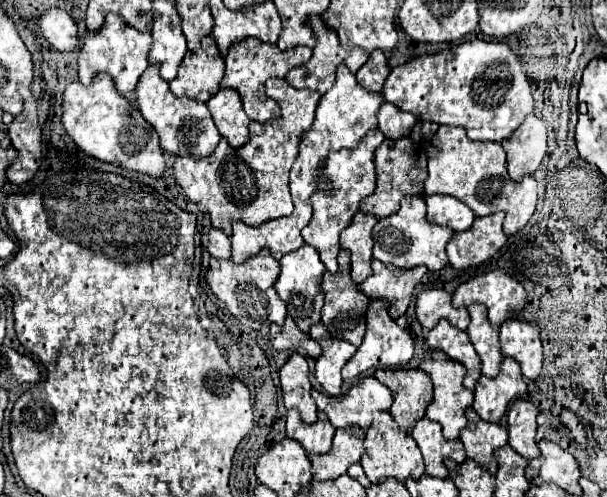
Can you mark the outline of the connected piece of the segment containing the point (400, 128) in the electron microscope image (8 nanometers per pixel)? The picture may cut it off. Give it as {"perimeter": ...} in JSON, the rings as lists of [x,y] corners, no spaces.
{"perimeter":[[[389,102],[381,104],[377,112],[379,120],[379,130],[389,138],[389,140],[399,140],[407,138],[417,124],[417,118],[413,114],[407,114],[405,110],[399,110],[397,106],[391,106]]]}

